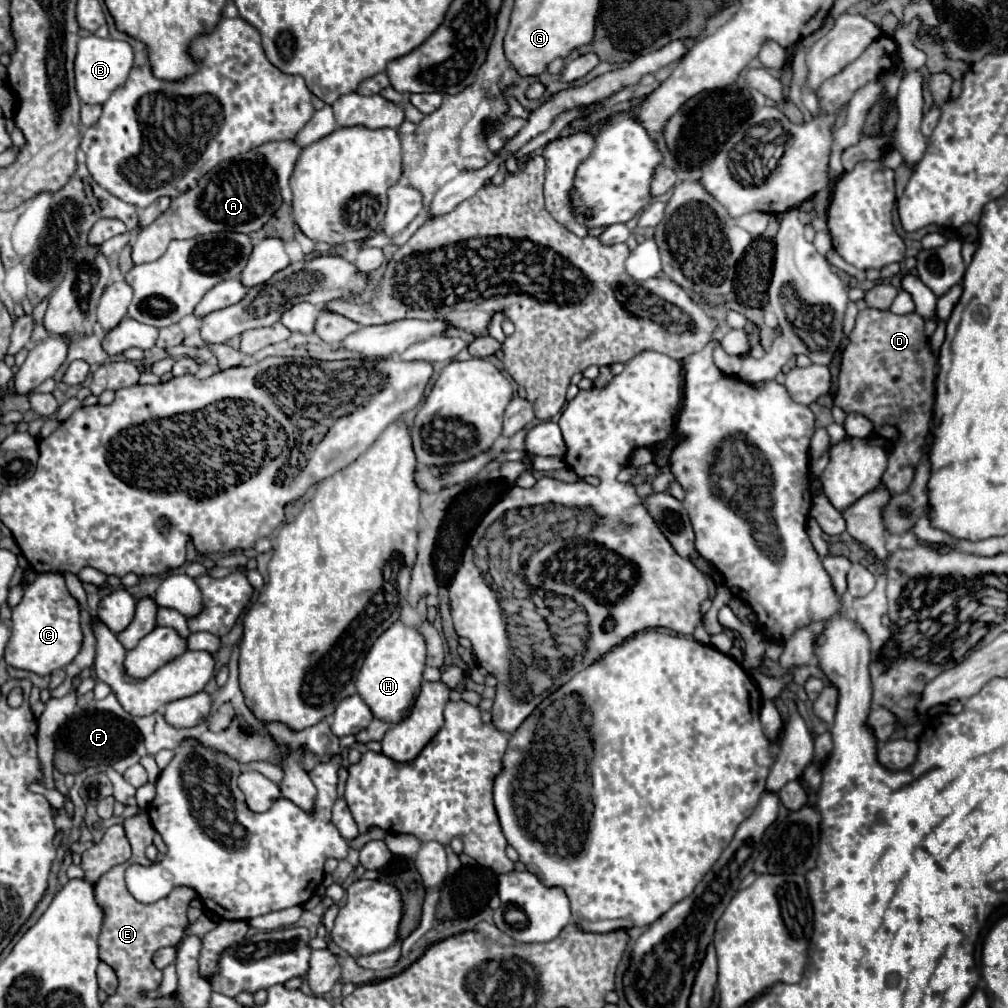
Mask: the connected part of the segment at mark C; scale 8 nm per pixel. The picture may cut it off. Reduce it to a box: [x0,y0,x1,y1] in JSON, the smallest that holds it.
[5,572,83,676]

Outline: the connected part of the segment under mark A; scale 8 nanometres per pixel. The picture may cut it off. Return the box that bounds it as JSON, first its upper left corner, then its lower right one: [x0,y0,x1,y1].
[133,140,301,264]

